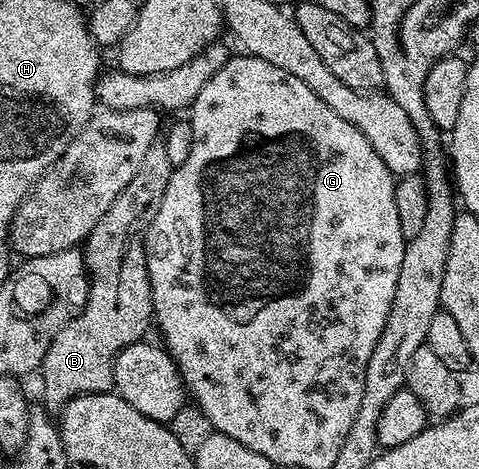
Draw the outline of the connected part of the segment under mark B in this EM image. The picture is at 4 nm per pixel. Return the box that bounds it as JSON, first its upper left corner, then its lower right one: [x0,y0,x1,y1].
[41,143,172,411]

